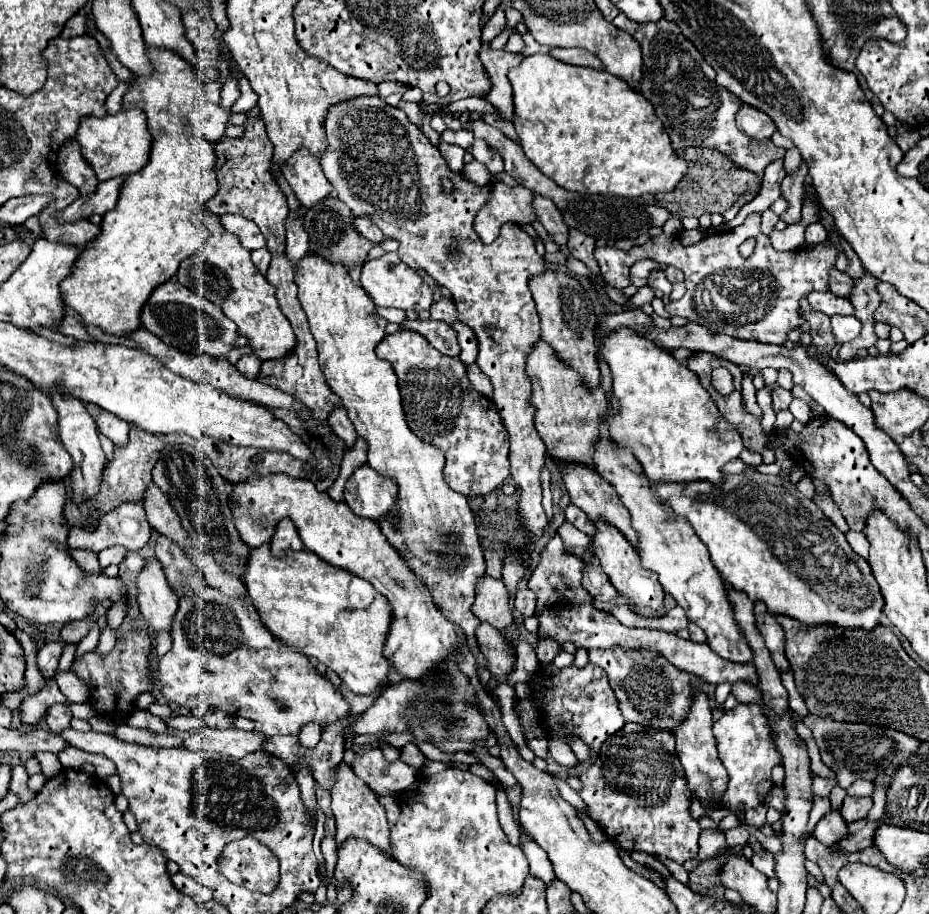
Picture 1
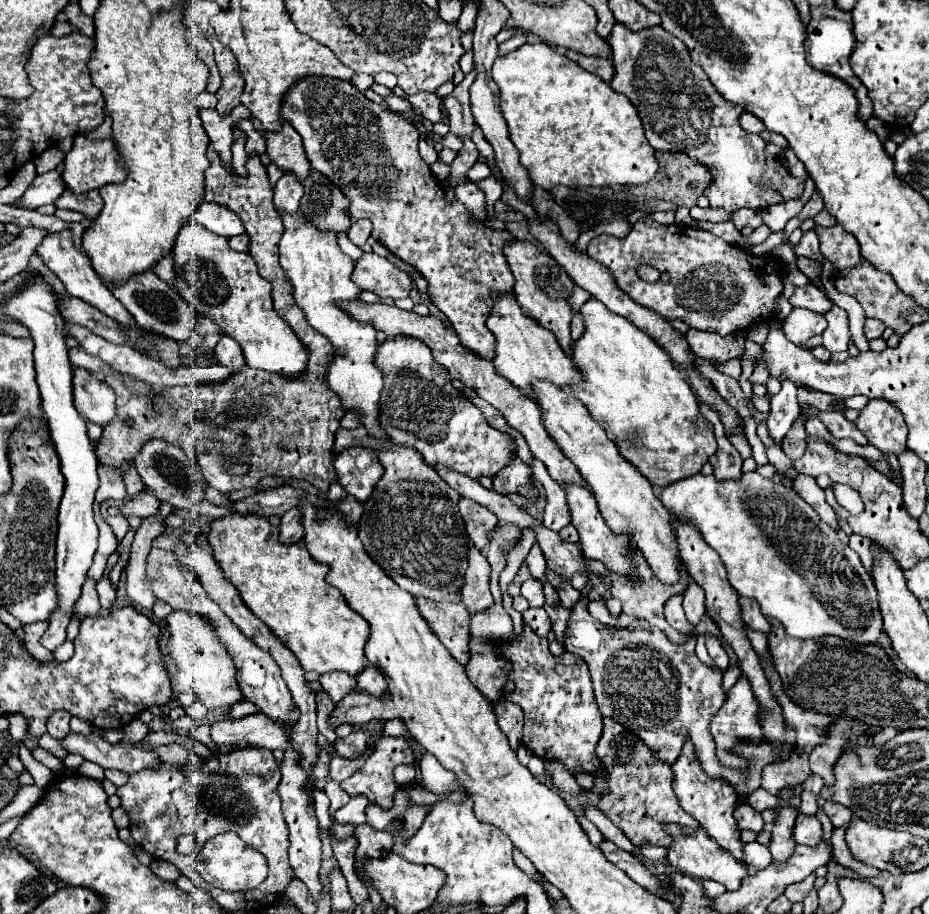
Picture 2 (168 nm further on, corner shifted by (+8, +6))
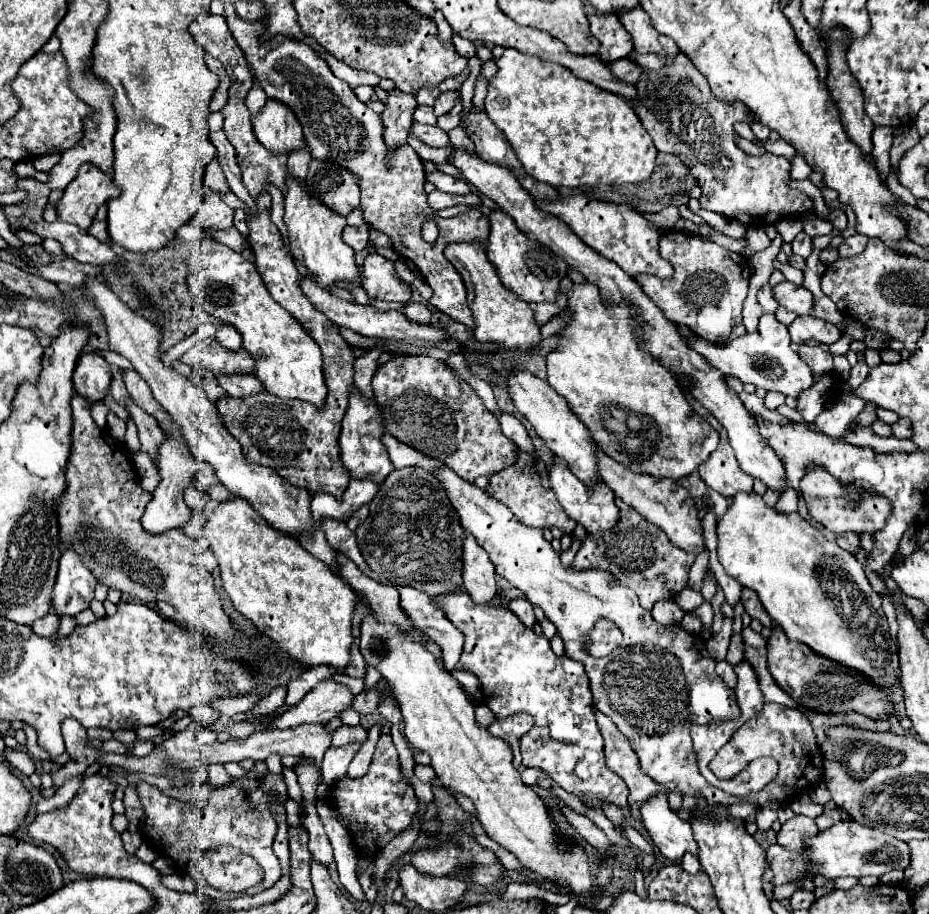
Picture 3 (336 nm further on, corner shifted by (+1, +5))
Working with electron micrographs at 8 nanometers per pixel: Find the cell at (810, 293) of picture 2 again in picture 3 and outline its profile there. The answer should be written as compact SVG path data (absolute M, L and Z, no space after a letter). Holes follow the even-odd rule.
M782 281L772 287L772 295L780 303L780 307L794 311L796 315L808 315L812 311L812 293L800 285Z

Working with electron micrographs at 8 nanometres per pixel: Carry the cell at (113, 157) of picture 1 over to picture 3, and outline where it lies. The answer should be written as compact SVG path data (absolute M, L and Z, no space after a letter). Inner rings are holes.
M82 165L76 179L64 189L56 215L60 221L78 225L80 233L88 233L98 207L118 195L120 189L116 189L110 175L100 173L94 165Z

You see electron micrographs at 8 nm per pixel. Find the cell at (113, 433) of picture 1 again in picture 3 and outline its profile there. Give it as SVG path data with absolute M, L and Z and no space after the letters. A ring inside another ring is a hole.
M86 351L74 369L74 389L90 403L106 397L110 387L110 365L106 359L94 351Z

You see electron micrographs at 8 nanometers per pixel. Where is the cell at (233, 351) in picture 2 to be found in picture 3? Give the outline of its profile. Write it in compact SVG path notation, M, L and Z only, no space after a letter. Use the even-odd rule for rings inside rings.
M224 323L224 325L218 327L216 339L218 339L226 349L240 349L240 347L242 347L242 337L240 337L240 333L238 333L232 325L228 325L228 323Z

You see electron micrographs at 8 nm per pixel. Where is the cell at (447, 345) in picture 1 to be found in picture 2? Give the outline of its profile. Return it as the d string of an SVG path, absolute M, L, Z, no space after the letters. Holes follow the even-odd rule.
M341 302L341 304L345 304L345 312L349 312L355 320L371 322L377 330L383 330L389 338L391 338L391 336L397 336L397 334L405 334L405 336L423 340L423 342L431 348L433 358L435 358L441 366L445 366L445 368L449 370L451 378L457 378L457 380L461 380L467 388L473 388L483 400L487 400L489 404L493 404L493 406L505 416L505 420L507 420L507 424L509 424L511 428L515 428L515 430L519 430L519 432L523 434L523 438L527 440L527 444L529 444L533 456L535 456L537 460L541 460L541 462L547 466L549 476L551 476L557 484L561 484L561 486L567 486L567 484L579 484L579 486L589 488L589 486L585 484L585 480L579 476L577 466L573 466L573 462L571 462L569 458L565 458L565 454L561 454L561 448L557 446L557 442L555 442L555 440L549 436L549 432L545 430L545 426L543 426L543 422L541 422L541 408L539 408L533 400L525 400L525 396L521 396L521 392L517 392L517 388L513 388L511 384L507 384L507 380L501 378L501 376L495 372L493 362L489 362L489 360L481 360L481 358L475 356L471 350L463 348L461 342L459 342L459 338L457 338L457 334L455 334L451 328L447 328L439 318L435 318L435 316L419 316L419 314L415 314L415 312L399 310L397 306L387 306L387 304L365 304L365 302Z

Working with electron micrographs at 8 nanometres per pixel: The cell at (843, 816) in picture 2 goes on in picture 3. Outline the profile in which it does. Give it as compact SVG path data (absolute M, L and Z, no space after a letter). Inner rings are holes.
M826 809L820 817L816 817L816 827L820 829L820 831L824 831L824 829L830 829L834 823L838 823L838 821L842 821L844 819L844 813L840 811L840 809Z

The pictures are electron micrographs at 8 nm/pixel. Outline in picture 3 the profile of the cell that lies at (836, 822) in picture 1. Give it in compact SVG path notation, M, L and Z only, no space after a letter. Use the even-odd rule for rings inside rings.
M796 815L782 825L782 829L776 833L776 841L784 849L800 853L804 847L804 837L814 837L816 833L818 831L816 831L814 819L808 819L804 815Z

